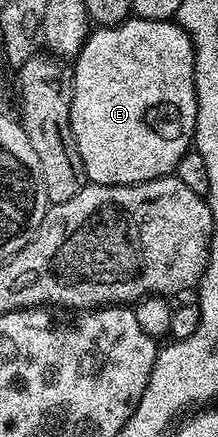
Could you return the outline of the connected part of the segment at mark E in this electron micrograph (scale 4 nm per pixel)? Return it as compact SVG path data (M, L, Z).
M128 18L119 24L99 26L88 35L85 46L81 46L78 56L73 60L73 102L71 103L71 125L73 138L77 138L77 150L81 153L81 162L85 162L85 174L92 184L140 184L170 176L177 162L192 147L197 122L197 94L195 93L195 47L191 35L174 19L140 20Z

